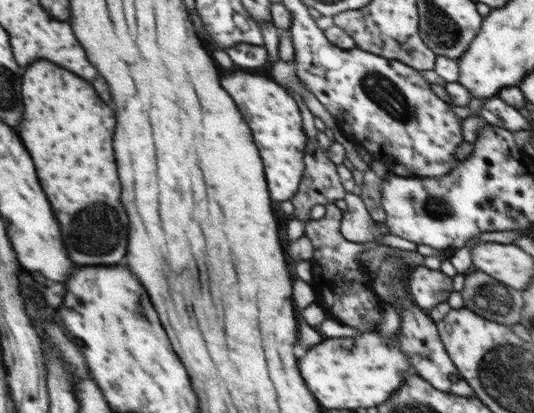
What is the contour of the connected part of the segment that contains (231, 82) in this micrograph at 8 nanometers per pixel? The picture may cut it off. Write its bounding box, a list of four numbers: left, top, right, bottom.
[222,70,307,202]

